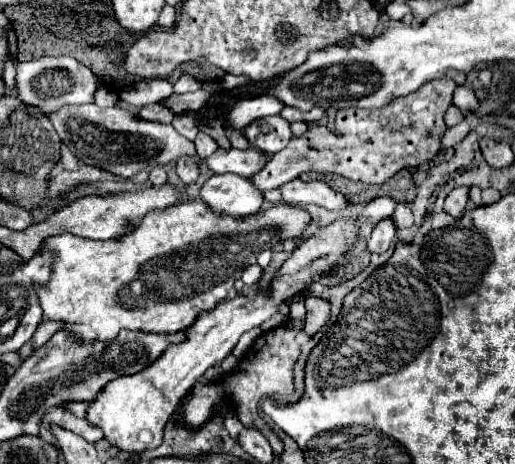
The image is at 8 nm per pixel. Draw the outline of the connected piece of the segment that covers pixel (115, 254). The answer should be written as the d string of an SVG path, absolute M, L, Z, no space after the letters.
M192 200L192 202L184 202L184 204L174 204L170 208L164 208L164 210L154 210L154 212L148 212L140 226L122 236L122 238L114 238L114 240L104 240L104 242L96 242L96 240L88 240L88 238L80 238L80 236L74 236L74 234L60 234L60 236L50 236L46 240L42 240L42 244L38 246L38 252L36 254L42 254L46 248L50 248L54 252L54 260L52 260L52 274L50 274L50 280L46 284L34 284L36 288L36 294L38 294L38 302L40 302L40 308L42 308L42 320L58 320L64 324L64 332L70 334L72 338L76 340L100 340L100 342L106 342L106 340L114 340L118 336L118 332L122 328L126 330L140 330L140 332L164 332L164 334L170 334L170 332L180 332L180 330L186 330L190 328L190 324L194 324L194 320L214 308L218 302L222 302L228 292L232 290L234 286L234 280L240 278L240 272L244 270L244 266L250 266L250 264L256 264L256 254L260 250L266 248L266 244L274 246L278 242L284 242L284 240L294 240L302 228L306 226L308 222L308 214L302 210L302 208L292 208L288 204L276 204L272 206L270 210L266 210L264 214L258 212L254 216L246 216L246 218L232 218L232 216L216 216L214 212L210 212L210 208L206 204L202 204L202 200Z

